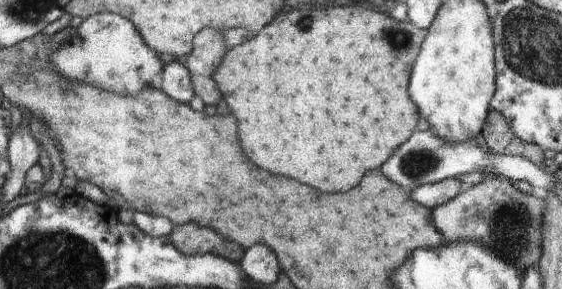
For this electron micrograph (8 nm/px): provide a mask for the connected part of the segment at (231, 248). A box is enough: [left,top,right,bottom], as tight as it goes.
[168,223,244,263]

